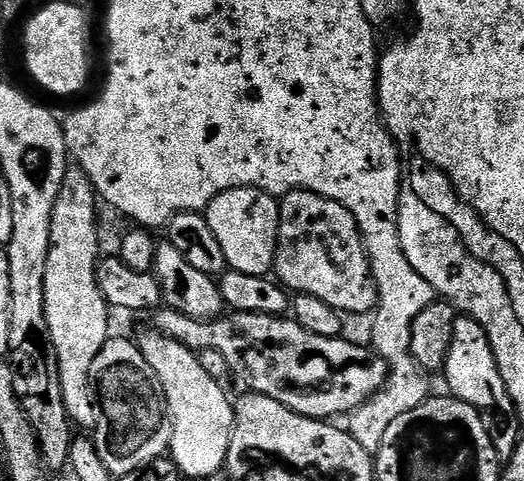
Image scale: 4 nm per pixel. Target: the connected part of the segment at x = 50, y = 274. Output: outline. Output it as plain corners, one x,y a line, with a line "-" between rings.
69,166
54,205
54,217
50,221
50,257
46,257
46,321
50,324
50,341
54,341
54,353
58,353
58,373
62,381
62,397
66,401
68,417
77,428
95,429
100,425
100,411
92,393
90,365
94,357
108,344
108,314
110,308
102,297
96,280
96,265
102,258
100,251
100,227
96,224
98,196
86,173
79,167

